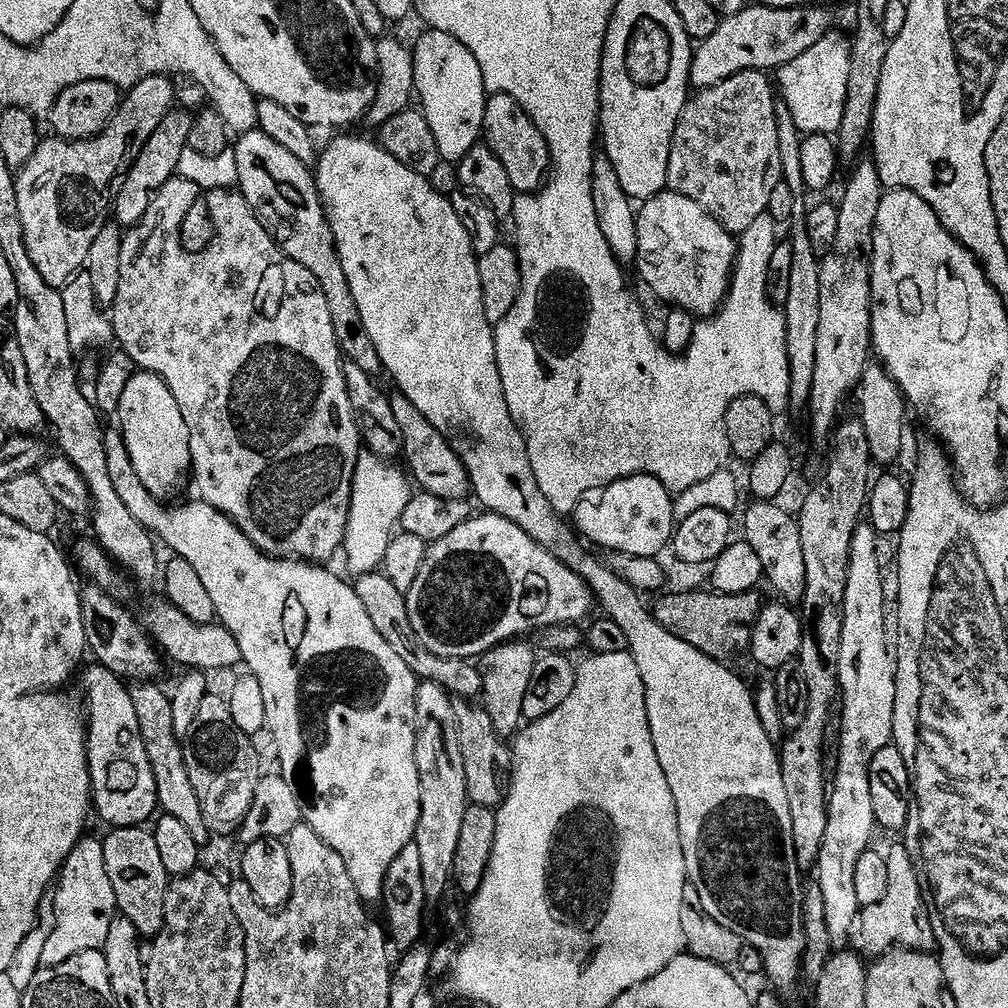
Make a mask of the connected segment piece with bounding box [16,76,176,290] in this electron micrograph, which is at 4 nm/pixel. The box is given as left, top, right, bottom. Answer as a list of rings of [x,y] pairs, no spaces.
[[[145,76],[135,88],[131,89],[121,99],[120,108],[116,111],[116,115],[96,136],[92,136],[89,140],[41,139],[34,158],[30,158],[30,162],[24,168],[19,169],[16,176],[16,193],[18,194],[18,214],[22,216],[22,230],[26,238],[26,250],[30,250],[30,259],[34,261],[34,266],[38,266],[38,274],[42,274],[42,278],[46,278],[46,282],[50,286],[62,290],[74,277],[81,275],[85,271],[88,255],[90,254],[90,246],[94,246],[94,238],[98,238],[98,234],[102,234],[105,224],[109,223],[110,213],[114,208],[114,197],[120,193],[126,174],[132,168],[133,162],[138,158],[142,146],[146,146],[146,142],[150,142],[150,138],[154,135],[154,130],[158,130],[158,126],[162,126],[162,120],[174,110],[175,104],[172,103],[176,100],[176,88],[172,84],[175,83],[167,76]]]

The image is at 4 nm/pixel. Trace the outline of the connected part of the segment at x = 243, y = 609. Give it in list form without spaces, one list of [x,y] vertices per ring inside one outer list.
[[[119,430],[105,431],[104,445],[106,446],[106,466],[110,466],[110,482],[114,482],[114,490],[118,493],[118,498],[122,498],[122,503],[125,504],[126,510],[130,510],[130,514],[134,514],[134,518],[138,518],[138,522],[142,522],[142,526],[148,529],[149,532],[155,534],[161,541],[165,540],[170,547],[173,548],[175,555],[181,560],[190,562],[190,566],[194,566],[194,570],[198,570],[198,578],[202,578],[202,583],[206,586],[206,591],[210,594],[210,599],[214,601],[216,607],[216,619],[223,627],[230,630],[230,634],[234,634],[234,638],[238,642],[238,646],[244,655],[243,663],[248,664],[247,671],[254,678],[258,678],[258,686],[262,686],[262,699],[266,701],[266,718],[268,723],[266,725],[267,731],[272,731],[272,736],[276,739],[276,756],[280,759],[280,768],[278,768],[279,775],[284,777],[287,784],[292,785],[292,789],[296,791],[296,797],[300,803],[300,814],[303,823],[308,824],[314,830],[314,834],[318,834],[318,838],[322,838],[322,842],[326,842],[326,846],[330,846],[338,854],[338,858],[342,858],[342,862],[346,862],[346,870],[350,870],[350,878],[354,882],[354,890],[358,890],[361,900],[365,905],[372,906],[372,903],[383,901],[384,898],[384,883],[388,881],[388,871],[390,866],[402,854],[402,850],[410,843],[413,843],[416,834],[416,827],[420,821],[420,775],[418,774],[418,762],[416,761],[416,689],[418,687],[418,677],[416,677],[410,670],[410,666],[406,666],[406,662],[402,662],[402,658],[398,658],[398,653],[395,652],[394,646],[390,646],[390,642],[386,642],[386,638],[382,638],[382,634],[378,634],[378,630],[374,630],[374,622],[370,622],[370,614],[366,614],[366,606],[362,606],[362,598],[358,598],[355,587],[351,583],[348,584],[344,580],[339,580],[332,572],[327,572],[327,567],[317,566],[312,562],[301,562],[298,560],[281,560],[274,556],[268,556],[262,550],[258,550],[258,546],[254,546],[250,542],[250,538],[246,538],[246,534],[242,534],[240,527],[231,520],[228,516],[223,516],[214,506],[205,504],[203,502],[195,502],[196,504],[184,504],[179,506],[165,506],[161,501],[156,500],[146,490],[146,486],[142,486],[142,478],[138,478],[138,474],[134,470],[134,466],[130,462],[130,454],[124,445],[124,433]]]

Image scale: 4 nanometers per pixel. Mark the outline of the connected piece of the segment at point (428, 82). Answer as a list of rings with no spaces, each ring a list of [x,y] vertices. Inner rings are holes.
[[[427,29],[413,47],[414,76],[417,99],[421,100],[421,111],[430,123],[435,141],[438,142],[439,154],[445,163],[458,164],[470,150],[479,143],[483,135],[485,120],[485,102],[488,93],[482,82],[482,70],[474,54],[463,46],[462,42],[445,31]]]

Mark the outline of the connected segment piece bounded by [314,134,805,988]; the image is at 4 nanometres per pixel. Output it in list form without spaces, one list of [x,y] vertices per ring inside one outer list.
[[[348,134],[337,135],[340,137],[338,137],[337,140],[325,150],[325,152],[323,149],[323,151],[319,153],[318,159],[314,165],[314,175],[316,177],[316,185],[318,186],[320,201],[324,207],[324,213],[330,222],[330,230],[334,234],[334,242],[336,243],[336,249],[338,250],[338,258],[342,258],[342,270],[346,270],[346,282],[350,282],[350,294],[354,294],[354,302],[358,302],[358,314],[362,314],[362,326],[366,326],[366,334],[370,334],[370,338],[374,342],[374,350],[378,350],[378,358],[382,362],[384,372],[387,373],[387,375],[392,375],[393,382],[400,387],[397,388],[399,395],[405,396],[406,399],[408,399],[408,401],[410,401],[410,403],[413,404],[422,415],[424,415],[426,422],[430,422],[430,426],[434,426],[434,430],[438,430],[438,434],[442,434],[442,438],[446,438],[448,440],[449,446],[456,451],[458,458],[462,458],[464,468],[468,472],[468,480],[472,483],[472,492],[474,493],[474,496],[477,496],[477,498],[480,499],[480,504],[482,506],[481,509],[490,511],[494,513],[495,516],[506,518],[510,522],[514,522],[514,526],[518,526],[522,530],[526,530],[526,534],[530,534],[530,538],[534,538],[534,542],[538,542],[538,546],[542,546],[547,552],[554,554],[554,558],[561,560],[567,568],[574,570],[574,574],[578,574],[588,583],[588,588],[592,591],[592,595],[595,603],[598,605],[599,611],[601,608],[601,610],[604,611],[601,613],[603,613],[607,619],[618,622],[618,627],[626,633],[628,651],[631,652],[634,662],[638,662],[638,674],[642,674],[642,686],[646,690],[646,714],[648,715],[648,721],[650,722],[650,734],[654,738],[654,750],[658,750],[658,763],[662,766],[662,774],[666,774],[666,782],[670,782],[670,794],[674,794],[674,806],[678,810],[678,834],[682,838],[682,854],[686,858],[688,884],[694,890],[698,890],[698,898],[700,899],[700,905],[704,907],[704,913],[706,913],[710,918],[714,918],[714,922],[718,922],[722,926],[726,926],[726,930],[730,930],[739,940],[744,941],[745,945],[747,945],[749,949],[757,948],[757,950],[760,951],[761,958],[764,959],[764,968],[768,971],[769,978],[772,979],[780,988],[790,987],[795,980],[797,982],[801,979],[801,960],[803,958],[805,947],[803,922],[805,889],[802,885],[800,886],[800,875],[802,875],[802,869],[798,862],[798,858],[796,857],[796,851],[794,850],[794,822],[790,818],[790,802],[786,799],[786,782],[782,782],[780,753],[777,745],[772,744],[770,738],[767,737],[766,730],[763,729],[762,722],[759,721],[758,710],[755,708],[755,695],[753,689],[751,687],[748,689],[747,686],[744,685],[730,669],[728,669],[729,665],[727,663],[710,658],[706,654],[702,654],[702,650],[694,650],[694,646],[690,646],[690,642],[682,642],[682,638],[674,638],[674,634],[670,634],[670,630],[666,630],[657,622],[653,609],[649,607],[649,605],[648,608],[644,605],[645,597],[641,595],[641,593],[637,592],[634,586],[630,586],[630,582],[624,579],[623,575],[621,575],[619,571],[615,572],[614,569],[607,568],[607,566],[604,565],[598,557],[591,556],[591,554],[587,552],[589,549],[581,543],[578,539],[577,533],[570,527],[569,521],[567,524],[567,522],[564,521],[567,519],[565,519],[561,513],[556,512],[554,510],[554,506],[550,506],[550,502],[546,498],[546,494],[542,494],[542,486],[538,486],[538,478],[534,478],[534,466],[530,462],[530,454],[528,453],[528,447],[524,441],[524,433],[520,431],[519,426],[514,422],[514,418],[510,414],[510,406],[506,406],[506,394],[504,393],[504,387],[502,386],[502,378],[500,377],[500,361],[496,351],[496,334],[494,331],[494,325],[486,318],[486,310],[482,306],[482,278],[480,277],[480,262],[476,251],[472,249],[470,234],[466,234],[466,226],[462,226],[462,222],[458,218],[458,214],[454,214],[454,206],[452,205],[451,199],[442,194],[438,194],[438,190],[434,190],[434,186],[429,177],[420,176],[414,170],[407,168],[407,166],[402,162],[398,162],[398,158],[394,158],[390,155],[379,143],[373,142],[373,144],[371,144],[368,140],[359,140],[356,136],[344,135]]]

